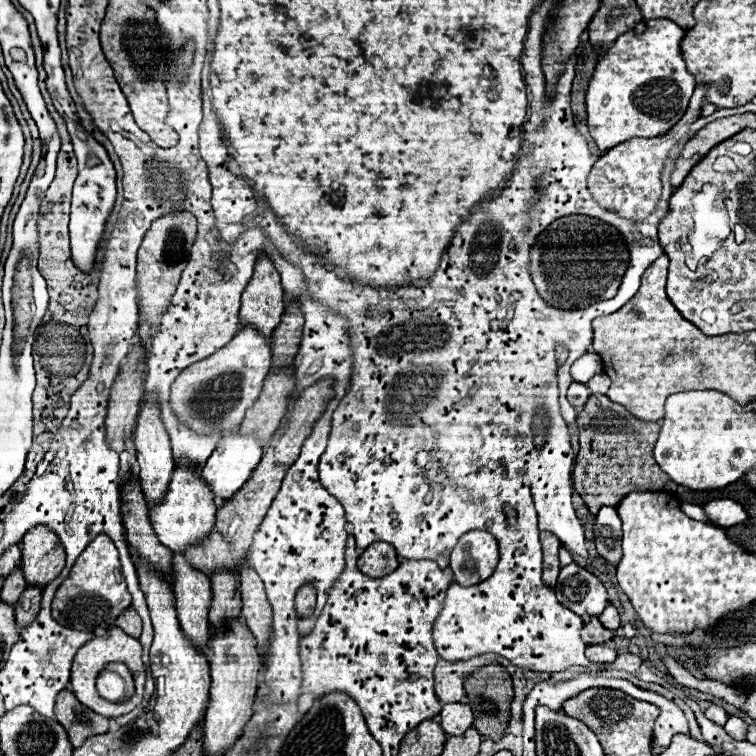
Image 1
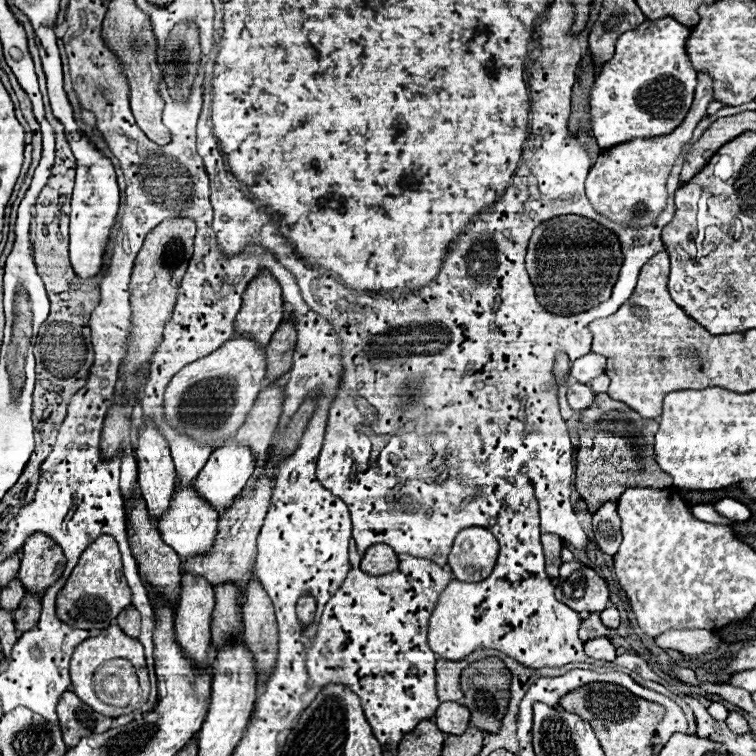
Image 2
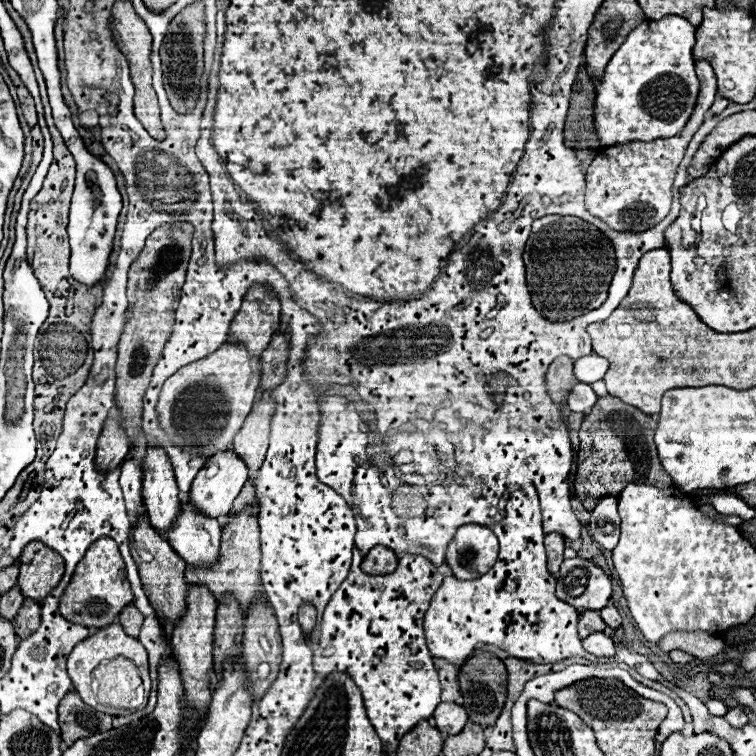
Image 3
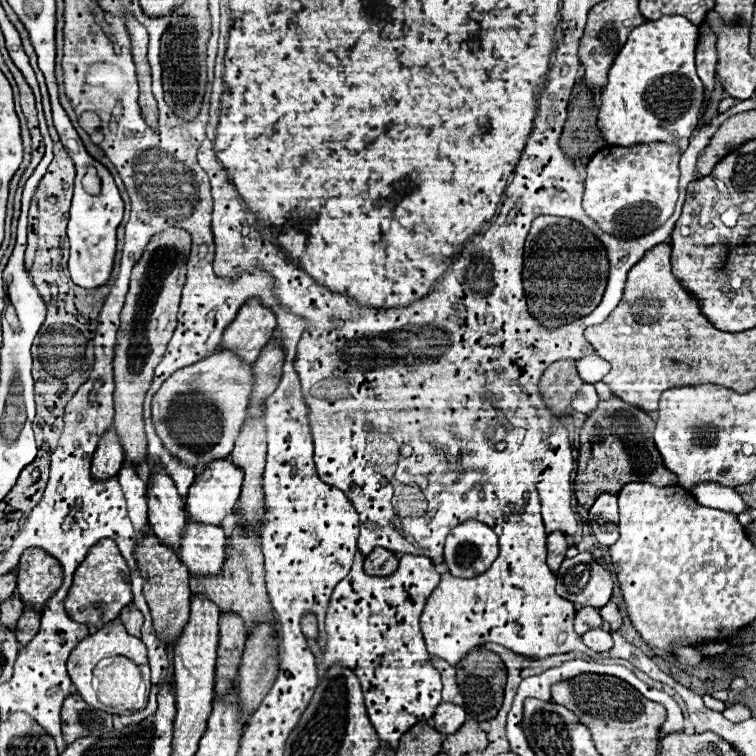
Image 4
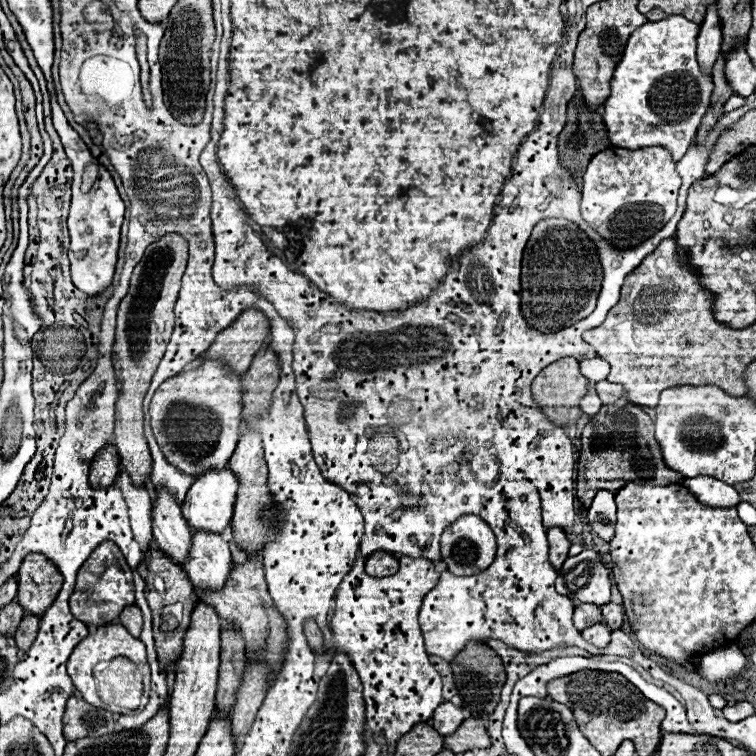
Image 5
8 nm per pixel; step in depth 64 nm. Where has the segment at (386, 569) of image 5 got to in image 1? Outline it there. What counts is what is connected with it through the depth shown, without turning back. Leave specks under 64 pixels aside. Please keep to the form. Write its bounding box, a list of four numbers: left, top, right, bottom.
[358,542,400,578]

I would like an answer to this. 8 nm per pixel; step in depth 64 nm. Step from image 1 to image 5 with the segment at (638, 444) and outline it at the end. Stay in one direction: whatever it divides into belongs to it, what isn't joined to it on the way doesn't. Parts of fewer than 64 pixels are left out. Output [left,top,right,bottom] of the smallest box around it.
[578,400,684,508]

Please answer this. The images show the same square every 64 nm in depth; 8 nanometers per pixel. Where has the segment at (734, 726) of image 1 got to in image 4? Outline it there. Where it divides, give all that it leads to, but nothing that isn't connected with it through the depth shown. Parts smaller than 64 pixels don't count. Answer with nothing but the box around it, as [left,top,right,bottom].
[722,704,752,722]

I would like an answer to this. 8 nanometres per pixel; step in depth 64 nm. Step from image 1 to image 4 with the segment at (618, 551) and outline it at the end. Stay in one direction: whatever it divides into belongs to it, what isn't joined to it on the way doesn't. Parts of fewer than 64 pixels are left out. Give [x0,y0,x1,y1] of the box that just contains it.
[588,494,618,546]

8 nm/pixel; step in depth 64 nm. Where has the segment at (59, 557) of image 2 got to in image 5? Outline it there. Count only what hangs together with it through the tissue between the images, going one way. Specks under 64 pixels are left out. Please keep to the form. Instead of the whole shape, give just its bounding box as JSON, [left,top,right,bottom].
[16,554,62,616]

